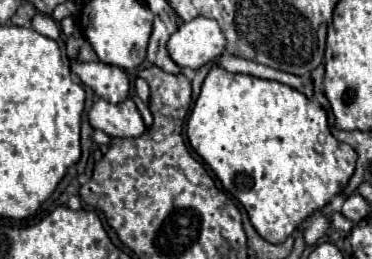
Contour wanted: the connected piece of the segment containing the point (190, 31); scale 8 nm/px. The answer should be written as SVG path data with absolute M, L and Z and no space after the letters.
M197 16L181 22L177 32L167 42L169 56L183 68L201 68L213 62L225 50L225 34L213 18Z

